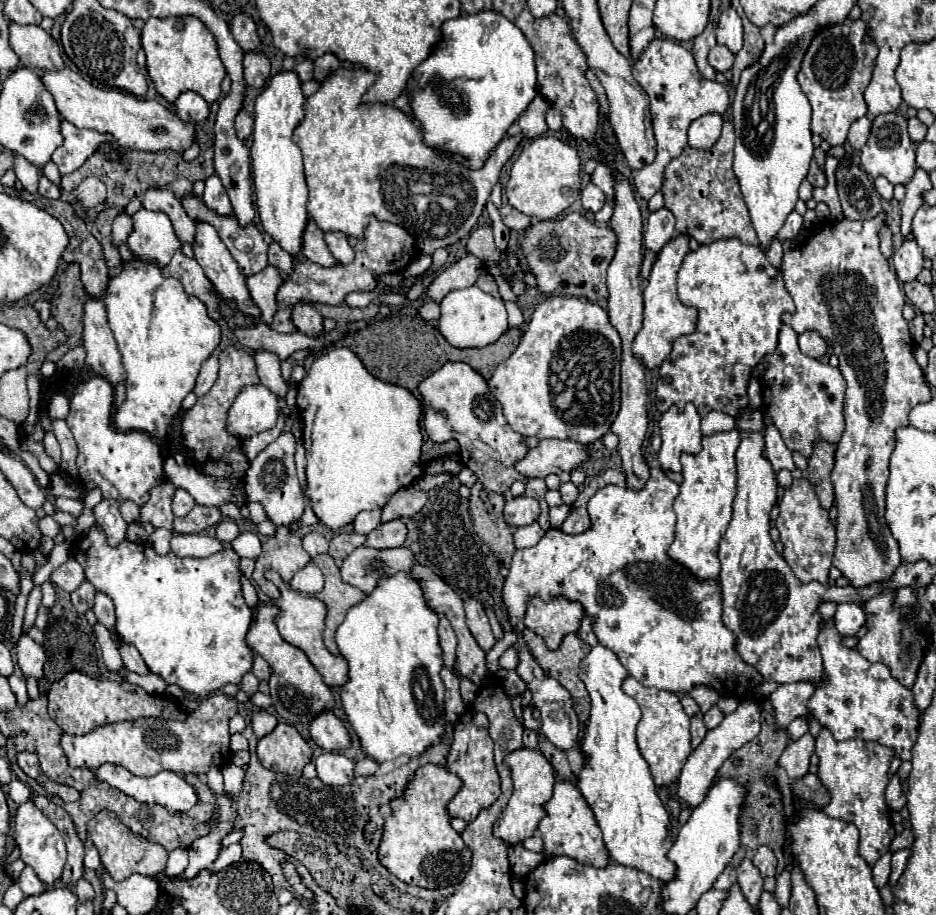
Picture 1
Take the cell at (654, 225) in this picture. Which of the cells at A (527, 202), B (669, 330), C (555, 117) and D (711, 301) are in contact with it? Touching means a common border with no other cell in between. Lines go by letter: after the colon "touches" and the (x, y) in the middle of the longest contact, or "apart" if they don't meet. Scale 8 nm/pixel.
A: apart
B: touches (666, 243)
C: apart
D: apart

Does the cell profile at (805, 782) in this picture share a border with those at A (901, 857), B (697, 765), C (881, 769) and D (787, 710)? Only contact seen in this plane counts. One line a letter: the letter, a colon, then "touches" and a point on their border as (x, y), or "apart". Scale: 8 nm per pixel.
A: apart
B: apart
C: touches (825, 787)
D: apart

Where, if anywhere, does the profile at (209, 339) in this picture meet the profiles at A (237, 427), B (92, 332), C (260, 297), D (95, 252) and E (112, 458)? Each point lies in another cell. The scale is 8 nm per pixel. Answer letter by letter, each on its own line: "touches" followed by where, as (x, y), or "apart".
A: apart
B: touches (115, 340)
C: apart
D: touches (107, 287)
E: touches (130, 429)

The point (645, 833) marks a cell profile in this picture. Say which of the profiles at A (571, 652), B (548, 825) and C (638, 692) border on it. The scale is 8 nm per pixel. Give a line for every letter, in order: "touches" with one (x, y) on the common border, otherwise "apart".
A: touches (585, 685)
B: touches (596, 820)
C: touches (635, 731)

